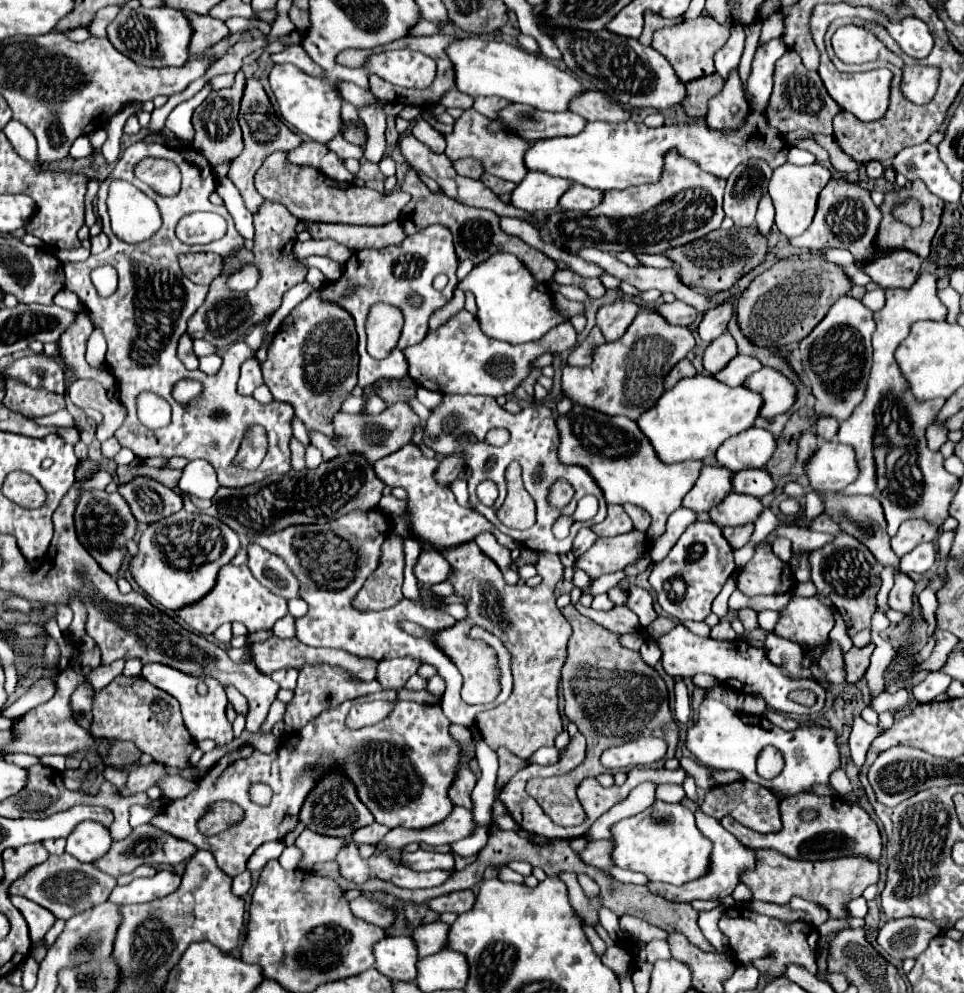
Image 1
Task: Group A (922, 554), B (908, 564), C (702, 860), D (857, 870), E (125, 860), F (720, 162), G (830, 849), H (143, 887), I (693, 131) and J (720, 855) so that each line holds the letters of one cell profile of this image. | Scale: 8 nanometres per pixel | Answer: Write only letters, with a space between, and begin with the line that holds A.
A B
C
D
E
F I
G
H
J

